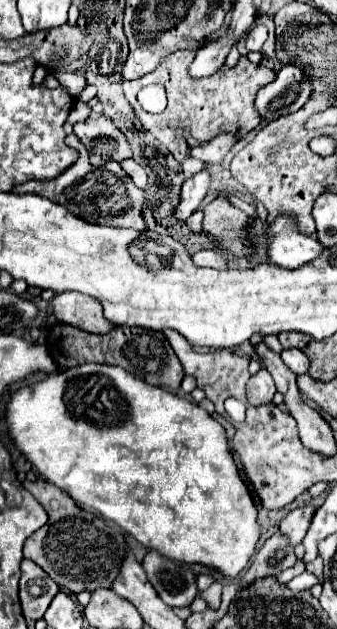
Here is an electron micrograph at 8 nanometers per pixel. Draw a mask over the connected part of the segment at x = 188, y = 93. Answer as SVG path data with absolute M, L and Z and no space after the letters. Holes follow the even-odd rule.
M186 49L186 51L172 53L170 57L166 57L166 61L162 61L162 65L156 71L148 73L140 79L134 79L134 81L124 81L124 85L122 85L124 95L130 101L142 127L146 131L150 131L162 145L166 145L178 163L182 163L184 159L190 157L190 147L186 145L186 141L174 141L174 127L188 127L196 141L210 141L212 137L218 137L222 133L230 133L236 139L242 139L252 129L256 129L256 125L260 121L256 117L256 109L254 109L254 97L256 97L258 89L273 81L275 77L274 70L261 64L253 64L246 57L240 57L240 61L234 69L228 69L224 65L212 77L194 79L188 75L188 67L194 61L196 53L198 53L198 49ZM152 83L162 83L166 89L166 97L168 97L168 107L164 109L164 113L158 113L158 115L146 113L136 99L138 91Z

